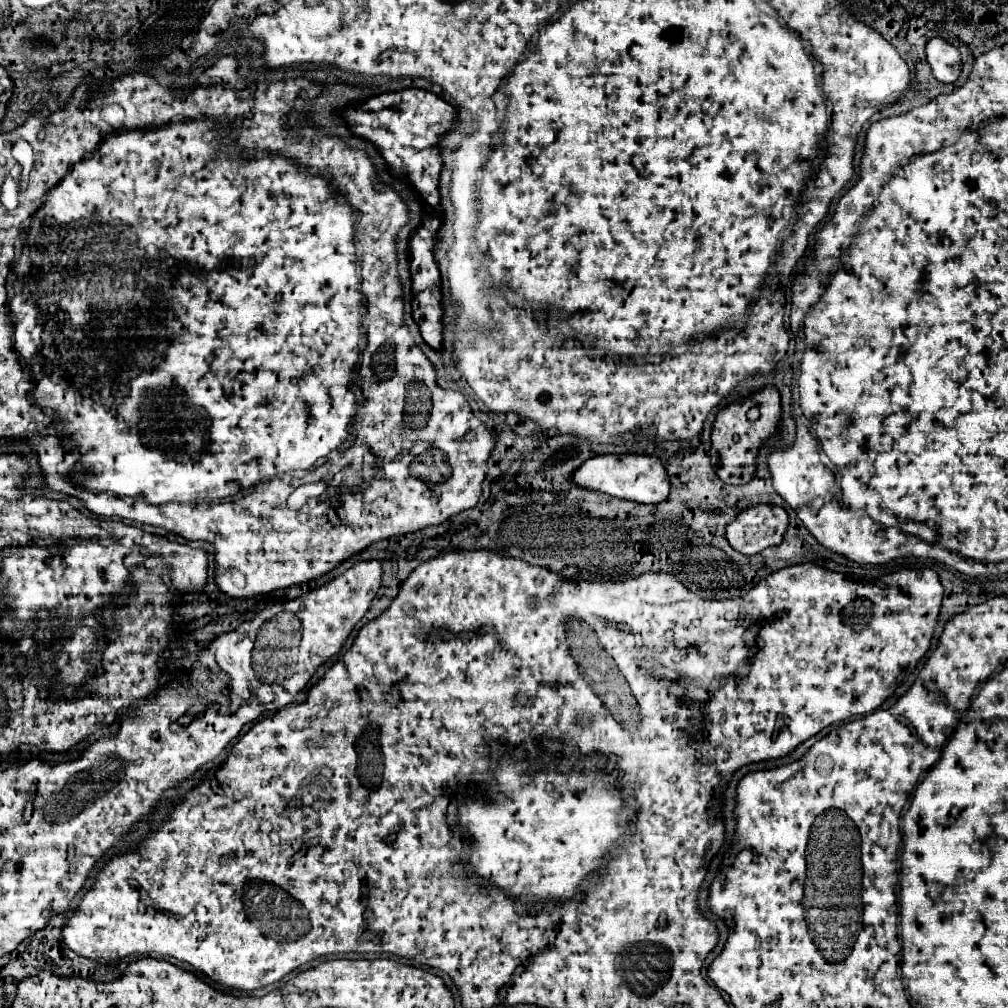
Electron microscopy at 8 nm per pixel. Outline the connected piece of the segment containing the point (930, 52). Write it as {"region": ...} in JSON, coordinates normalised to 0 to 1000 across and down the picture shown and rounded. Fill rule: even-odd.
{"region":[[[927,37],[919,43],[919,57],[925,66],[925,72],[935,82],[946,82],[954,70],[954,59],[948,47],[940,41]]]}

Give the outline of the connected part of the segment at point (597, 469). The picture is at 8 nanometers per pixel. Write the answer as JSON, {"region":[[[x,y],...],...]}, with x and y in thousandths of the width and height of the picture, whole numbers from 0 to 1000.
{"region":[[[615,449],[615,451],[591,451],[583,455],[571,469],[569,479],[579,485],[597,487],[607,493],[631,497],[631,499],[655,499],[663,493],[665,479],[663,469],[651,451],[633,451],[633,449]]]}

